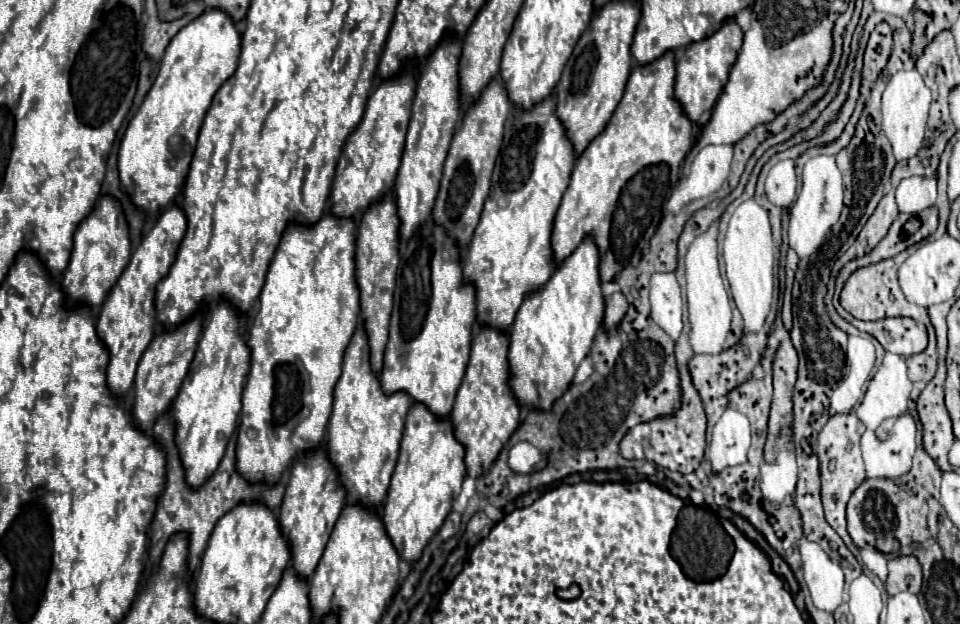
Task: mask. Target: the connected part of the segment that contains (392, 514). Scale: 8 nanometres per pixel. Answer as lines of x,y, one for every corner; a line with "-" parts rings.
414,402
406,418
400,456
392,474
382,514
386,534
402,560
406,560
408,564
420,560
424,546
450,514
452,504
460,494
464,476
464,448
454,438
450,420
436,418
422,404

